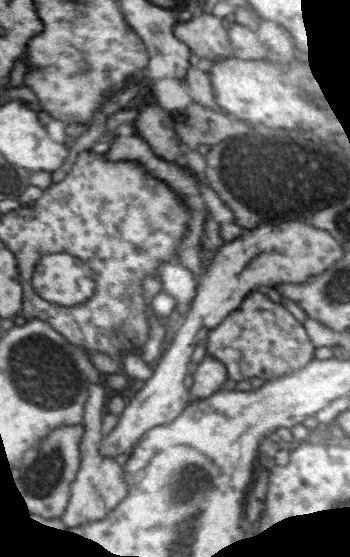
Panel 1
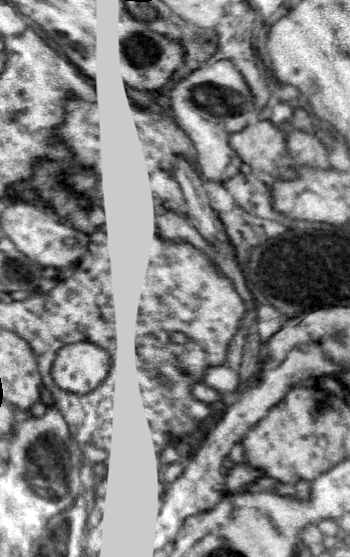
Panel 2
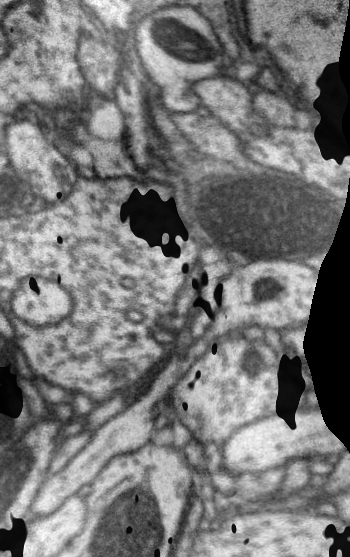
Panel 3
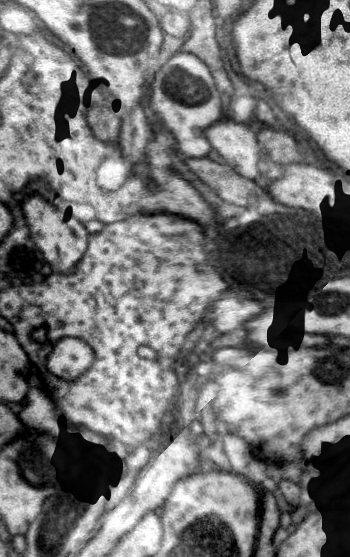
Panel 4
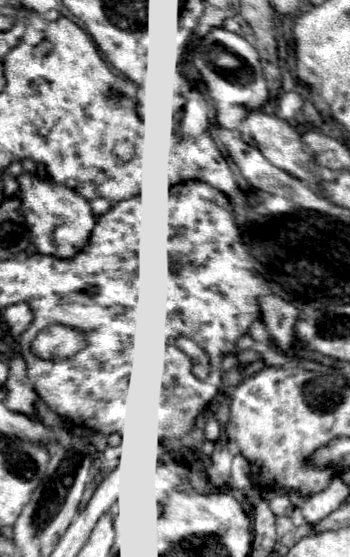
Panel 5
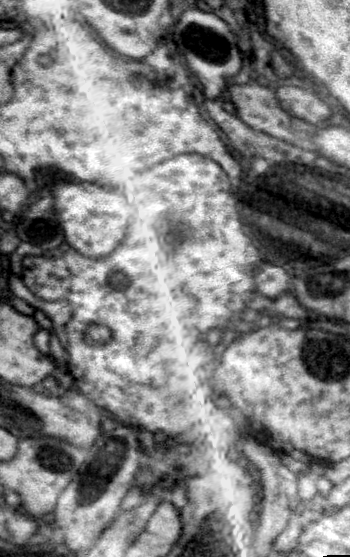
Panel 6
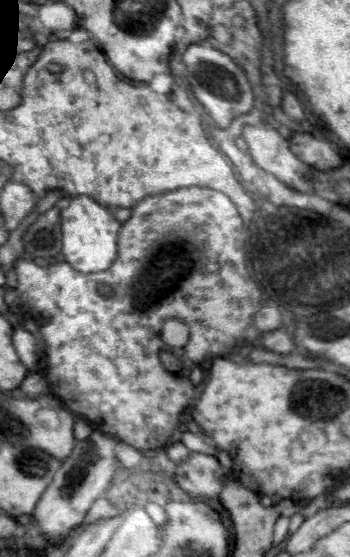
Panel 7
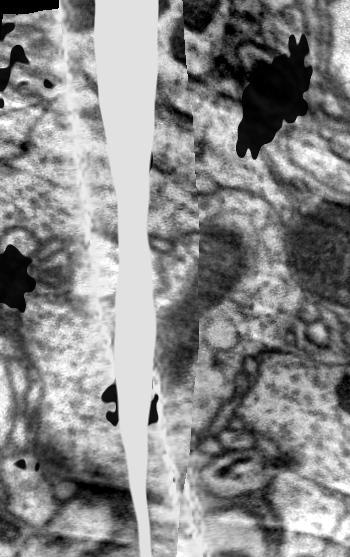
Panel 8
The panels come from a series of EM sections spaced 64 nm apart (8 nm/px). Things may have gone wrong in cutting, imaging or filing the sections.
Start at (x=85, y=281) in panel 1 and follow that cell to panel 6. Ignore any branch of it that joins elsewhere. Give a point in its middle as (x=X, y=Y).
(x=98, y=335)

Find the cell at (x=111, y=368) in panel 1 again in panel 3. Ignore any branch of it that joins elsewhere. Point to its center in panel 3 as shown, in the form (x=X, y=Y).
(x=54, y=395)

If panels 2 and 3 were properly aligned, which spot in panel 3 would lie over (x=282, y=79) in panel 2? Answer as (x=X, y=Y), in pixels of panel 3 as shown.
(x=252, y=38)

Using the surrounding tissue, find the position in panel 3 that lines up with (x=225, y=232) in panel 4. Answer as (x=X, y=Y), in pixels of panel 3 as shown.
(x=204, y=187)

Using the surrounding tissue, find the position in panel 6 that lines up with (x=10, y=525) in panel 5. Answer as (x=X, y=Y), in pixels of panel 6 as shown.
(x=46, y=514)

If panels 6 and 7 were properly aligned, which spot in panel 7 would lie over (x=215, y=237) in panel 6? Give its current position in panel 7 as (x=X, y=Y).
(x=214, y=271)

